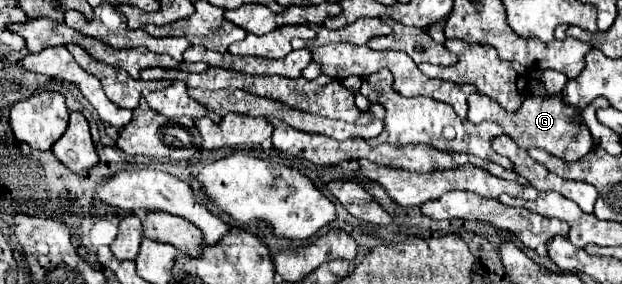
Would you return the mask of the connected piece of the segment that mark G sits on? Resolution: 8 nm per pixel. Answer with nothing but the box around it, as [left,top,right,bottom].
[467,92,593,160]

